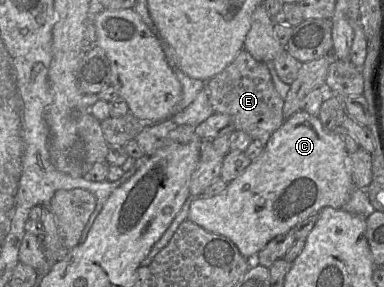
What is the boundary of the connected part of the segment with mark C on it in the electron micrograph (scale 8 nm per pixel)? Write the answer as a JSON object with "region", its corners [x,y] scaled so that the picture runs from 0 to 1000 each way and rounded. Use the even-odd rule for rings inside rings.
{"region":[[[779,383],[703,474],[680,540],[591,655],[555,686],[513,686],[495,714],[490,763],[534,801],[596,829],[643,902],[667,906],[669,882],[714,826],[740,815],[773,777],[844,721],[885,728],[924,655],[909,599],[909,533],[872,460],[841,446],[828,408]]]}

